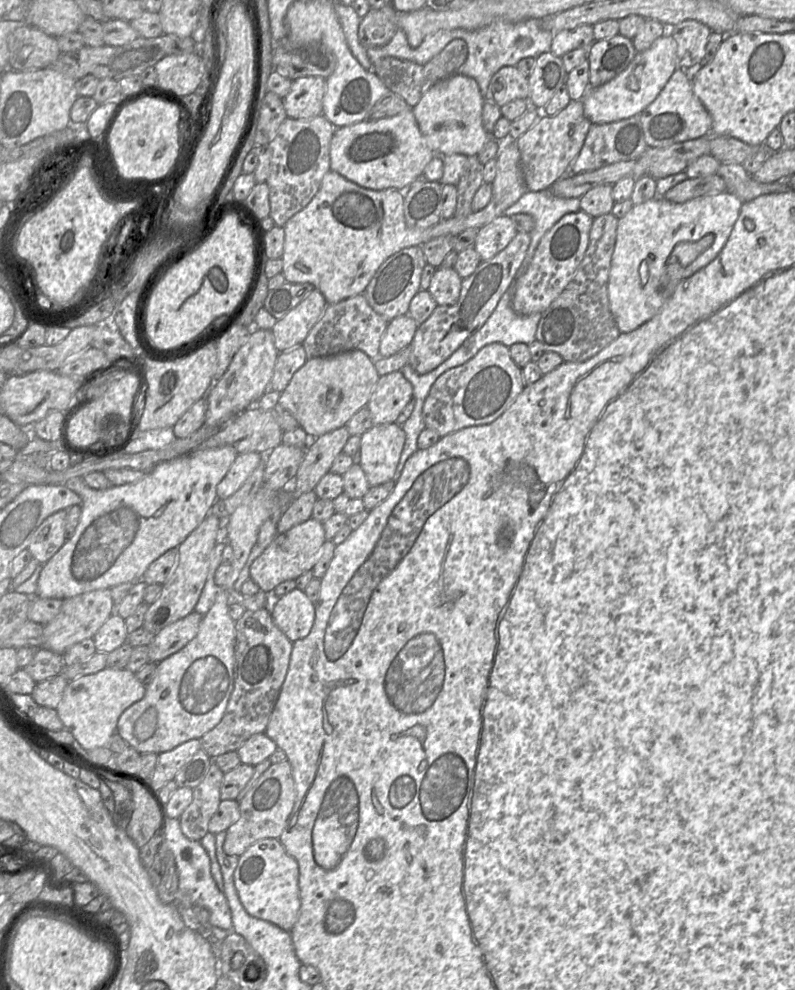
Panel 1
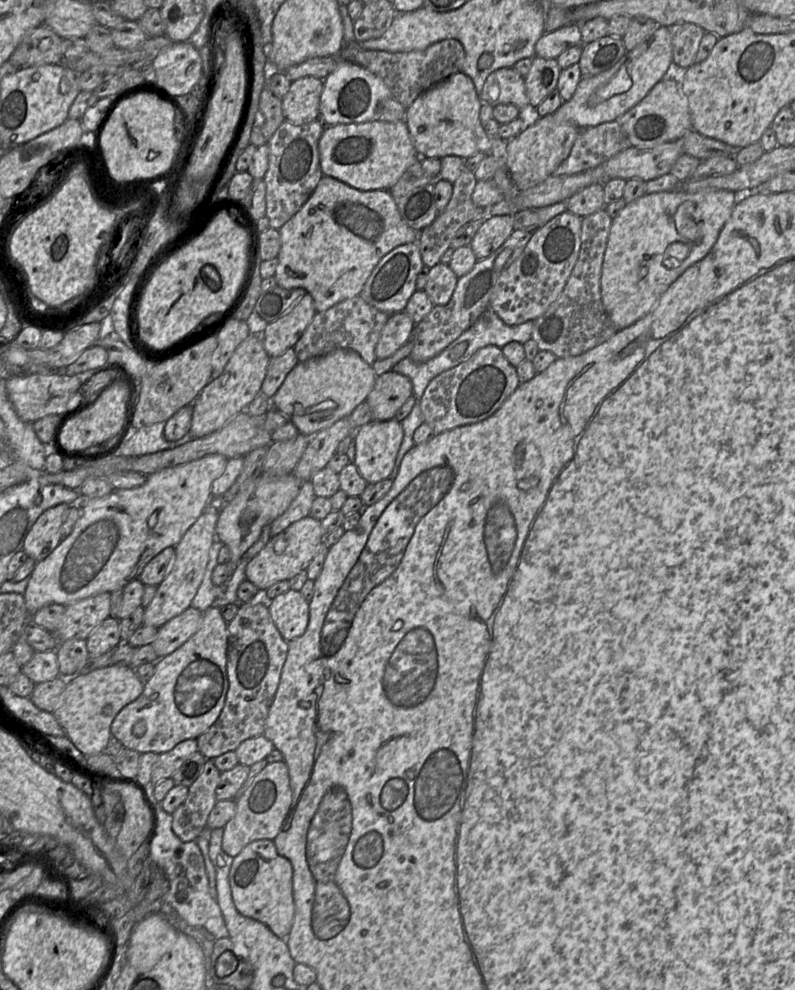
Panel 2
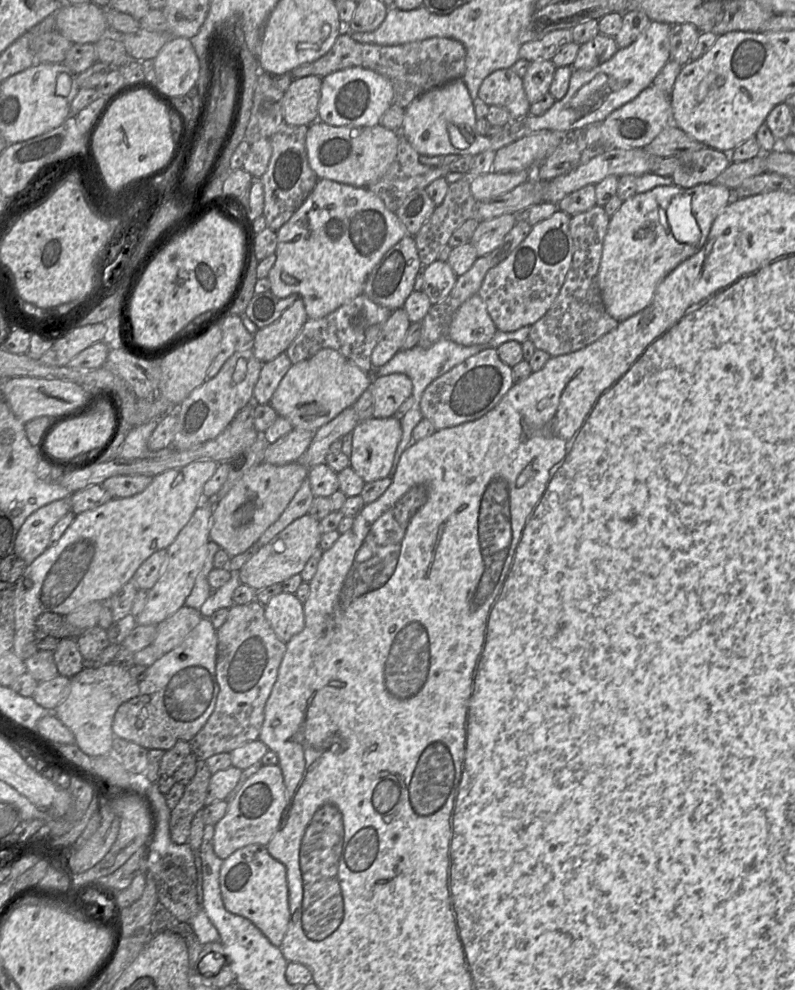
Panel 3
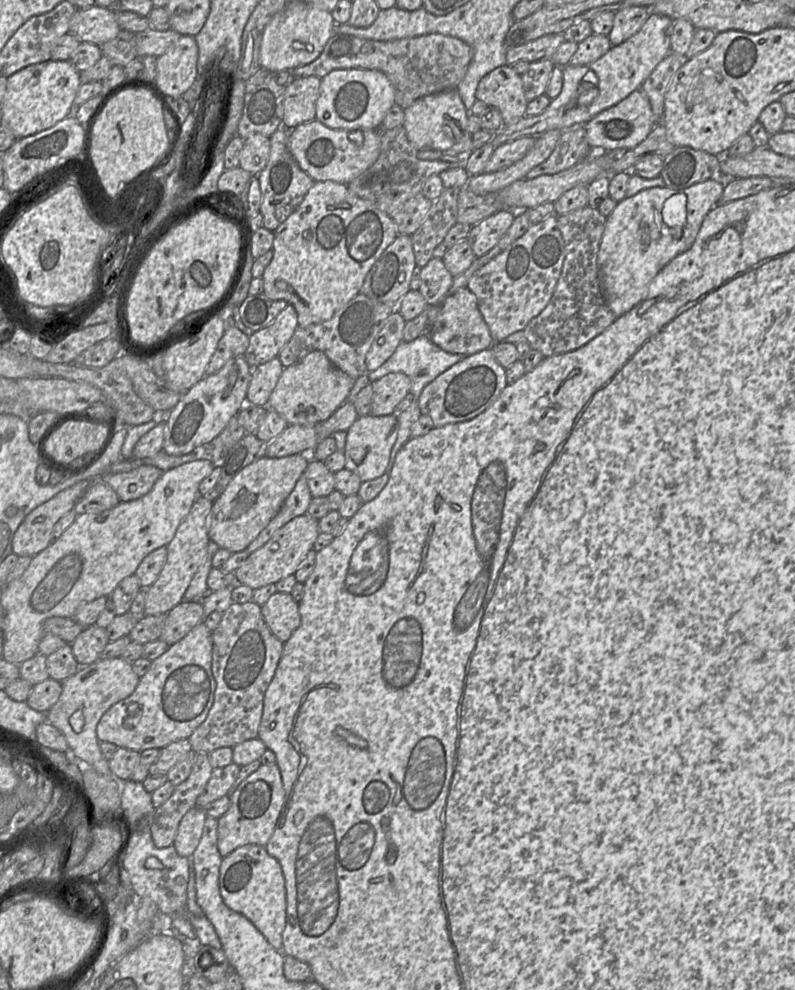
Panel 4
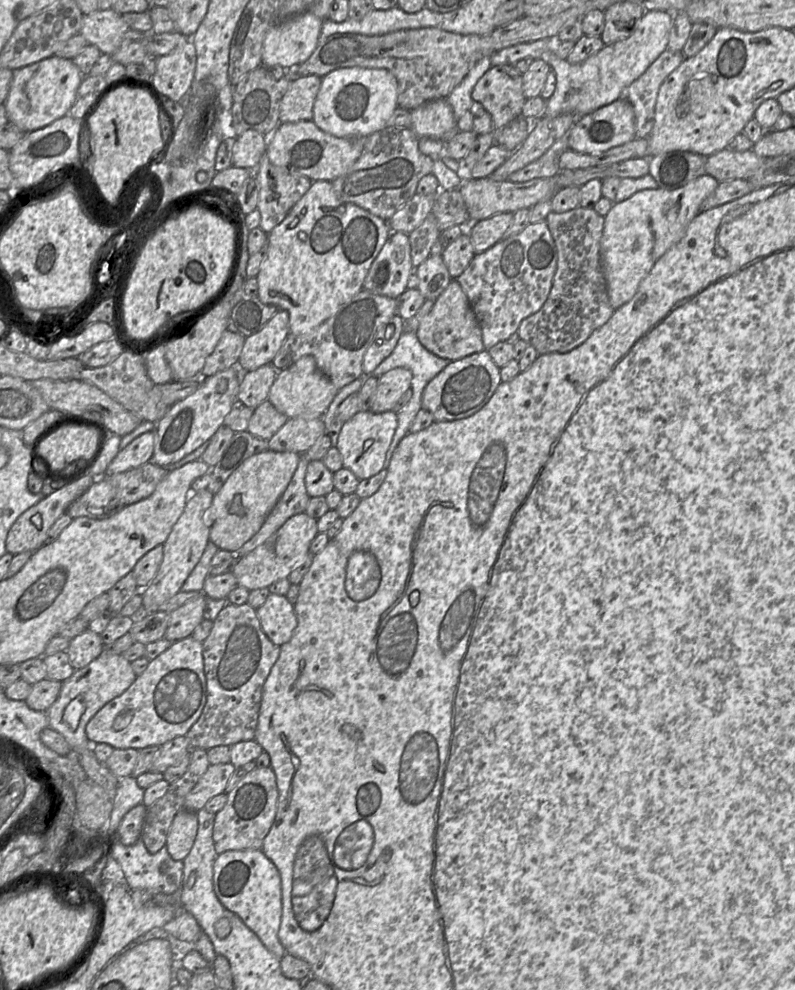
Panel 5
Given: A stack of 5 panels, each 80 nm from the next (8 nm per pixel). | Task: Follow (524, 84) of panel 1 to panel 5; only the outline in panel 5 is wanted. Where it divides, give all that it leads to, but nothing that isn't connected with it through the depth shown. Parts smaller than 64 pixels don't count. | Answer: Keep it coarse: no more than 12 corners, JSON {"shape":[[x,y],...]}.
{"shape":[[492,66],[472,99],[491,115],[493,132],[522,116],[522,74]]}

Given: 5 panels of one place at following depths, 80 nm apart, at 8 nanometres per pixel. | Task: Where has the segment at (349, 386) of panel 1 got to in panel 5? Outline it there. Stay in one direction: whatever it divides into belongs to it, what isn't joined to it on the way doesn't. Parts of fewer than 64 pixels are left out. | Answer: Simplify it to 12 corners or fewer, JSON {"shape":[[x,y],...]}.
{"shape":[[311,355],[280,370],[268,400],[288,418],[322,417],[338,389]]}

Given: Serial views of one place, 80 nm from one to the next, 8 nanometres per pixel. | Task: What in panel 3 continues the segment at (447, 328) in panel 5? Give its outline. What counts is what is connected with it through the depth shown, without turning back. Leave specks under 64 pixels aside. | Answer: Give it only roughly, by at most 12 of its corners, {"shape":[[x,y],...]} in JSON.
{"shape":[[476,294],[454,314],[447,338],[488,343],[496,331]]}

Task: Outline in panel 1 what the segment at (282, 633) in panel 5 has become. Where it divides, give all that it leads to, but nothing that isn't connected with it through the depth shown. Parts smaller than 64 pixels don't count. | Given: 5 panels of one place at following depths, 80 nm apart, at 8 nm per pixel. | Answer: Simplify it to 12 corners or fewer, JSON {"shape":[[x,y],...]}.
{"shape":[[295,588],[271,601],[273,622],[295,642],[315,620],[315,604]]}

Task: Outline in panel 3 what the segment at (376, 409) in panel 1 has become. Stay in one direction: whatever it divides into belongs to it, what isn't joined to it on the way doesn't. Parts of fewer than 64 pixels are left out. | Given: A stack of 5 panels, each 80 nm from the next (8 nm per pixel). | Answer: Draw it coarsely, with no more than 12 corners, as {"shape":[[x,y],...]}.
{"shape":[[406,374],[374,377],[373,417],[392,417],[412,395]]}

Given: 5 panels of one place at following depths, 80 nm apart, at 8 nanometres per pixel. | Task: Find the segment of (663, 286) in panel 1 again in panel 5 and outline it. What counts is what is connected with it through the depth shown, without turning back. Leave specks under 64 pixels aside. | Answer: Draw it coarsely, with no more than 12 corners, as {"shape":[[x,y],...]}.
{"shape":[[719,181],[613,202],[600,255],[614,310],[682,239]]}

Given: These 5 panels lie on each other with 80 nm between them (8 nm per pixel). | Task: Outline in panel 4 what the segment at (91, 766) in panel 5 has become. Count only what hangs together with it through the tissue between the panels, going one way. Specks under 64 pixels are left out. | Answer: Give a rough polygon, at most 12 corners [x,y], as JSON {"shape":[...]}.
{"shape":[[121,657],[62,682],[47,721],[70,755],[113,776],[96,734],[103,714],[140,677]]}

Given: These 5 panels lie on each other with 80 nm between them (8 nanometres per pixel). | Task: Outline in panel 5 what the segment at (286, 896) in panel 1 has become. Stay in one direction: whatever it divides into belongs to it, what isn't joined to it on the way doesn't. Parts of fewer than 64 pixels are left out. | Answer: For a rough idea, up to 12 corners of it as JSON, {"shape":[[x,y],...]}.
{"shape":[[230,850],[213,887],[269,952],[278,937],[281,878],[262,850]]}

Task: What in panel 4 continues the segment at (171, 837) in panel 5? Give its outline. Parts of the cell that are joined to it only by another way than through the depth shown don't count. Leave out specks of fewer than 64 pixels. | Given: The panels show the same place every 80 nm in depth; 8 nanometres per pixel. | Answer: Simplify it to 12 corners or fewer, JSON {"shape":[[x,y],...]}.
{"shape":[[190,809],[181,819],[173,846],[190,857],[203,833],[207,814]]}

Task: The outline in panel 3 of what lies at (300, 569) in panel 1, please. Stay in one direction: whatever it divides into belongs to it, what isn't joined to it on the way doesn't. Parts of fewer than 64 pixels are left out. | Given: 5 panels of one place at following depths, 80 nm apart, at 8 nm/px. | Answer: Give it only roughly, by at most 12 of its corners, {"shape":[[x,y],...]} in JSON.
{"shape":[[306,514],[239,570],[259,591],[301,573],[319,546],[320,521]]}

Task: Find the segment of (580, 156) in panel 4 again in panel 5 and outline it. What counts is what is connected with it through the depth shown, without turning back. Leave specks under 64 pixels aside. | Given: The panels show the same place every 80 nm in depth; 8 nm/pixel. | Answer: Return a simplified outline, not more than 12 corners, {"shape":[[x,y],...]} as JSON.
{"shape":[[567,135],[540,158],[512,173],[507,181],[520,183],[555,176],[569,144]]}

